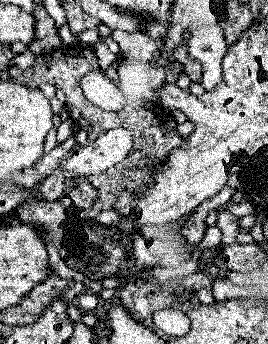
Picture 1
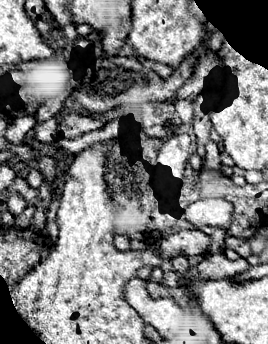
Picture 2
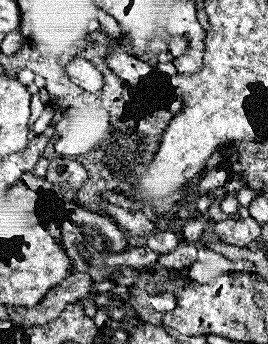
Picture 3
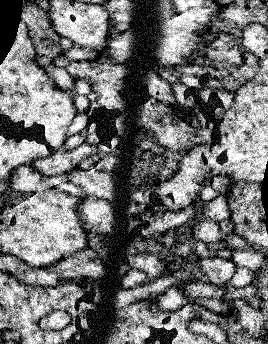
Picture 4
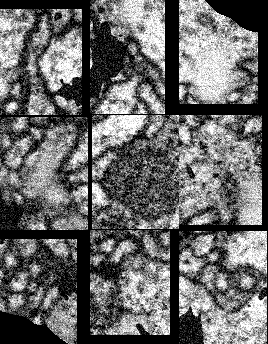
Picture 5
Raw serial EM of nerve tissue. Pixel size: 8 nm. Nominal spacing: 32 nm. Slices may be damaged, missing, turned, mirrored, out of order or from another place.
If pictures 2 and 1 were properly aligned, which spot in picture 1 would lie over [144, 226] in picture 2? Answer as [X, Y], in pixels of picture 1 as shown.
[162, 125]

